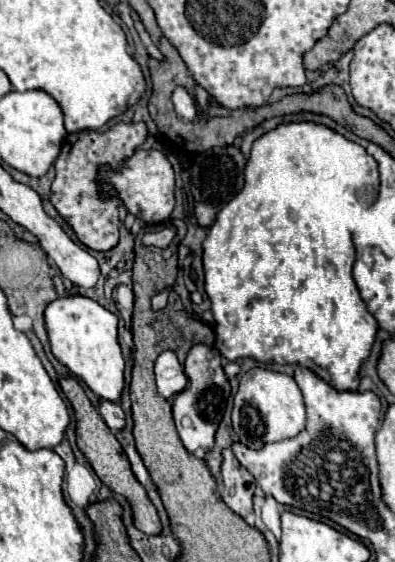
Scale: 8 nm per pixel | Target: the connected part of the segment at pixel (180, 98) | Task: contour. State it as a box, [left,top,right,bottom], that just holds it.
[173,88,195,122]

